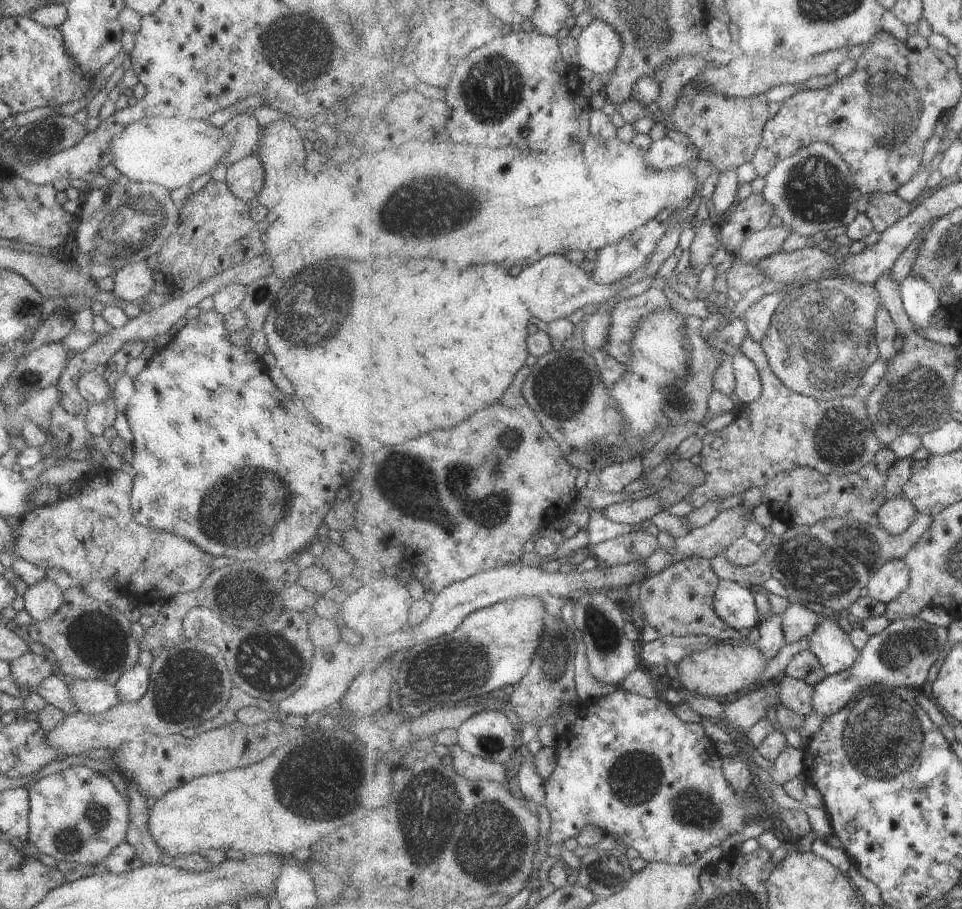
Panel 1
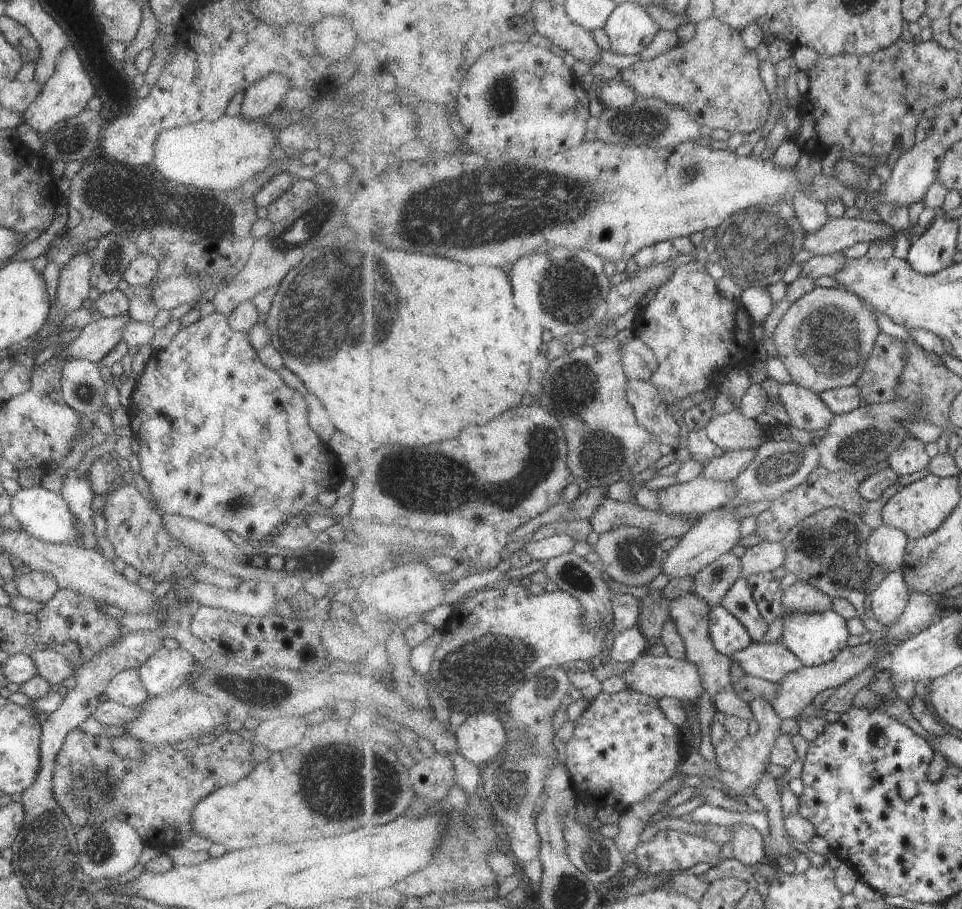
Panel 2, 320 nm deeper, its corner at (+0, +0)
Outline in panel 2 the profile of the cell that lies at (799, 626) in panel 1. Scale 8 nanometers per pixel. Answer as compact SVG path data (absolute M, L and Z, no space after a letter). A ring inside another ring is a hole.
M798 581L784 592L783 617L793 614L823 614L833 610L832 599L807 582Z

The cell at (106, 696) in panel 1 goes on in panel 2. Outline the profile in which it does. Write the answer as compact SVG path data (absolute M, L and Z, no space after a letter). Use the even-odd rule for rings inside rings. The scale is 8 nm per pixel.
M137 669L121 670L113 676L105 686L103 698L121 706L139 705L148 694L139 682Z

